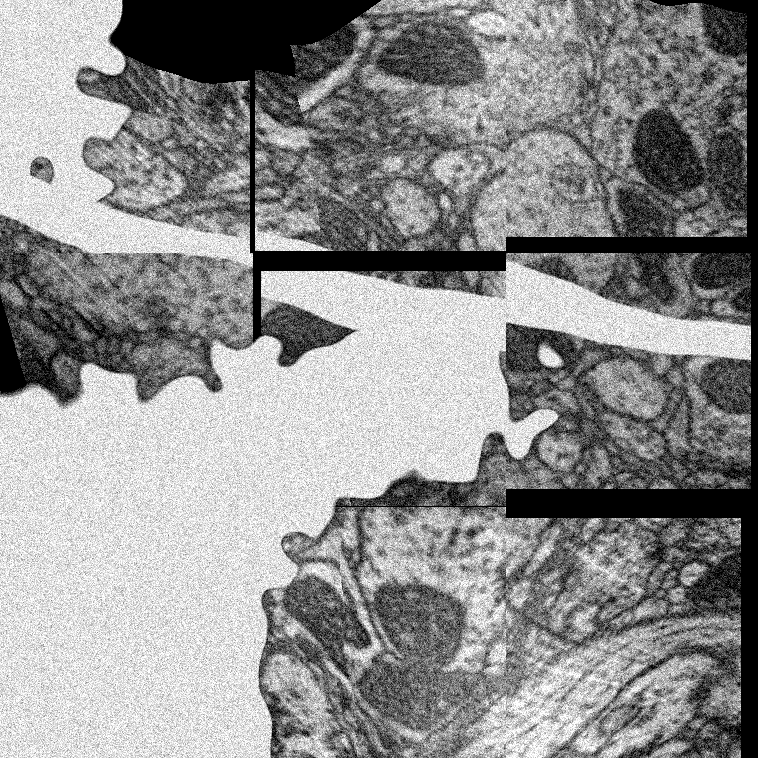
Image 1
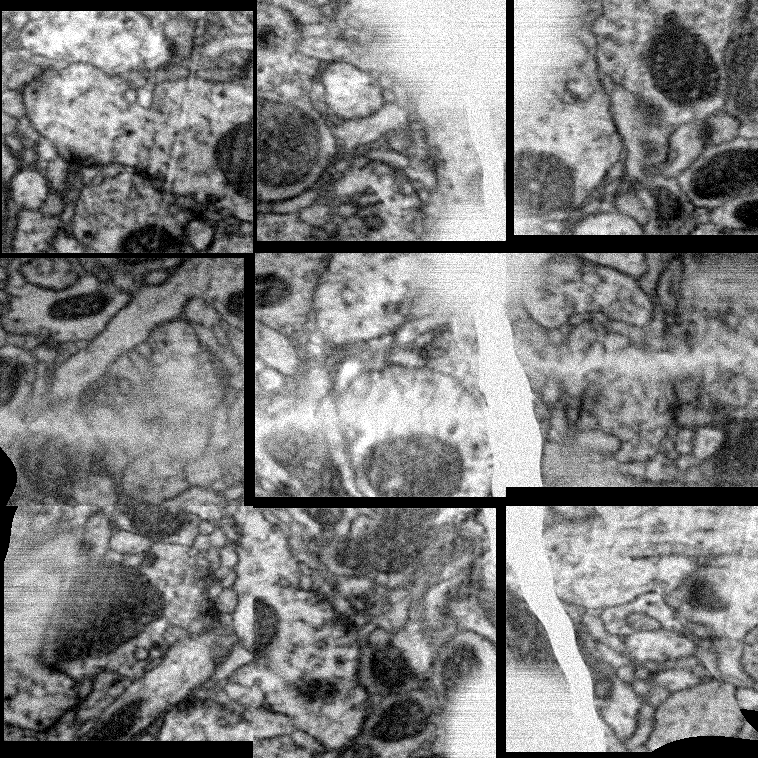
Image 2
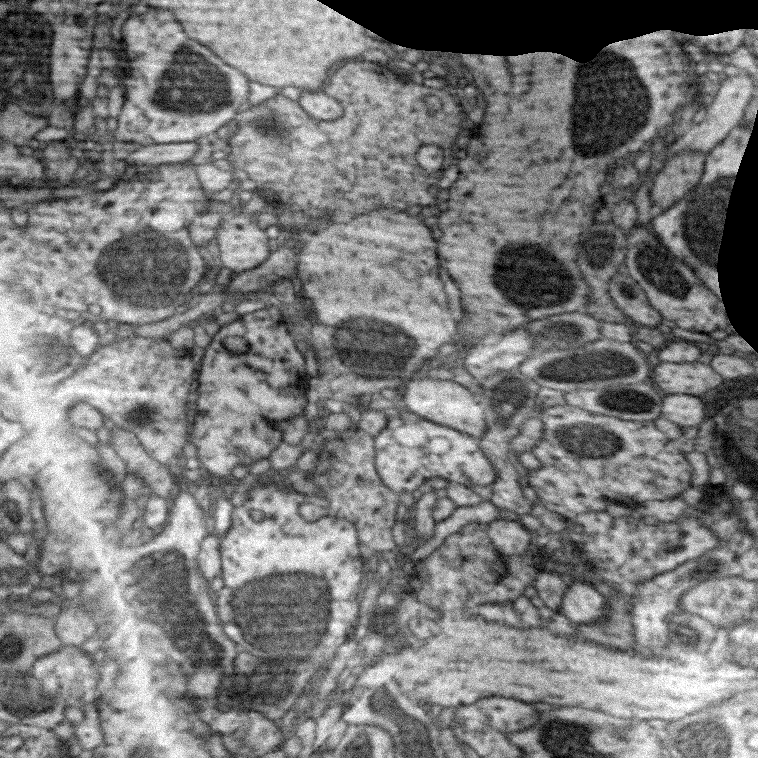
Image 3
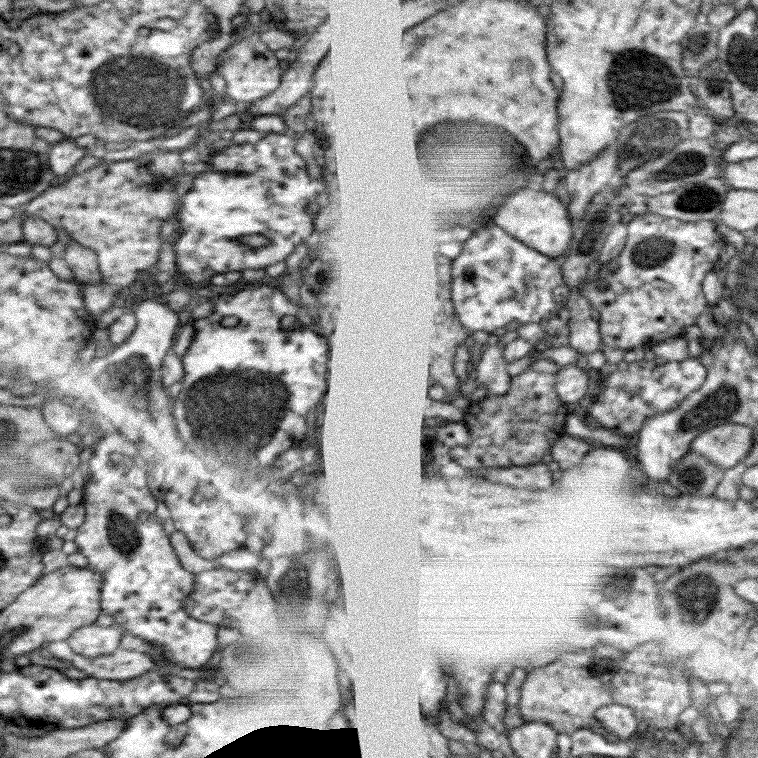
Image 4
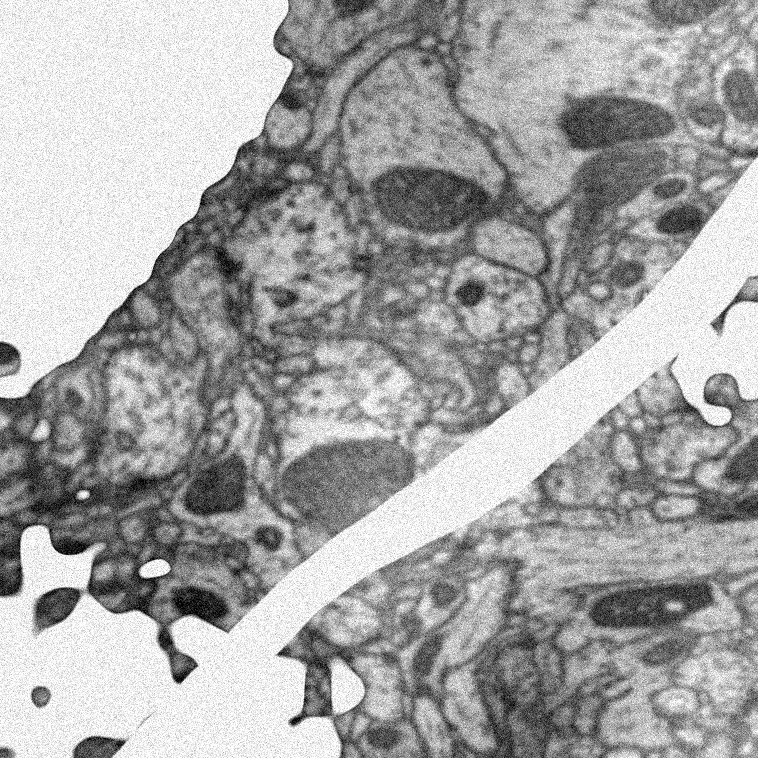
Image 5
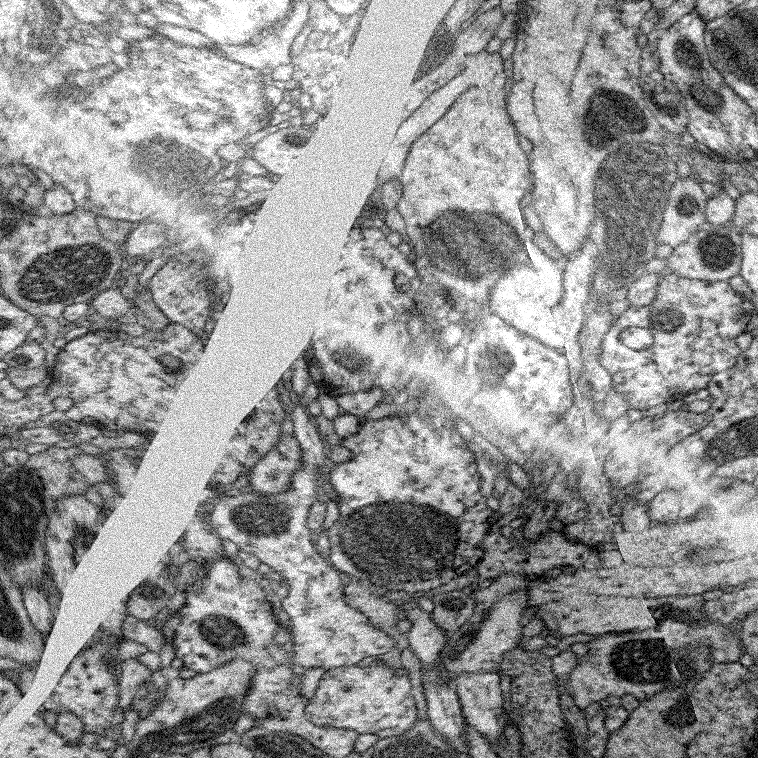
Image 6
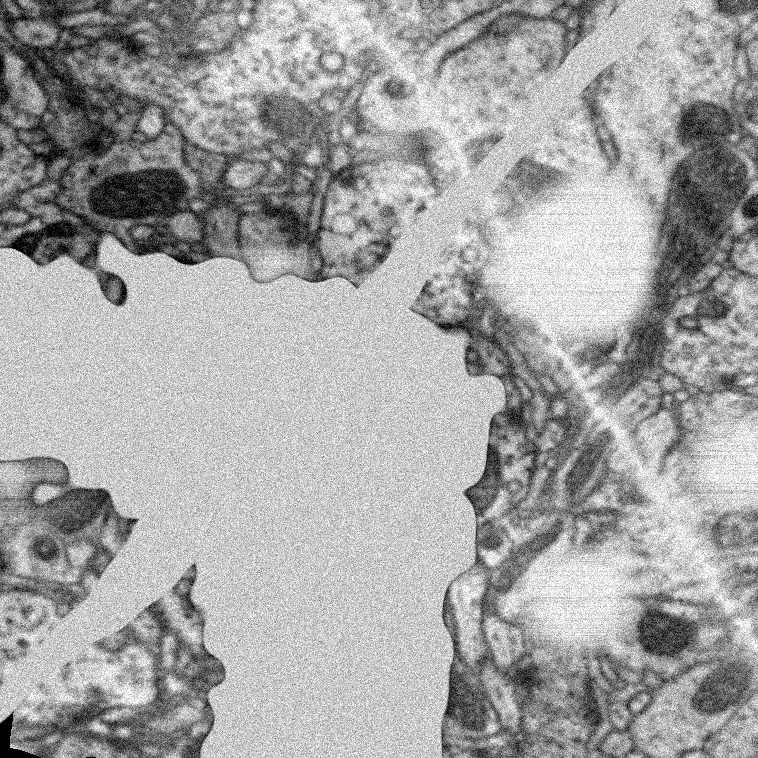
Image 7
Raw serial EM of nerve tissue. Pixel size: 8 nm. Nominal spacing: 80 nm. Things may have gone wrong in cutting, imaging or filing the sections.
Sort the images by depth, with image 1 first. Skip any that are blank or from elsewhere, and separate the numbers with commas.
1, 2, 3, 4, 5, 6, 7

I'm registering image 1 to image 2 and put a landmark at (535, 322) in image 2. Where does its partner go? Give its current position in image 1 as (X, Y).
(550, 470)

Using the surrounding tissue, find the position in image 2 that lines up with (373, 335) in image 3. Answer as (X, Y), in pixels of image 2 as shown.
(530, 165)

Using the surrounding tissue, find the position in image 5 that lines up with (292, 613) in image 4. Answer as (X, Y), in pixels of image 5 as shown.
(415, 695)

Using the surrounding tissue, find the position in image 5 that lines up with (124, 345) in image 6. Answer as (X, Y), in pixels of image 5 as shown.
(154, 363)

